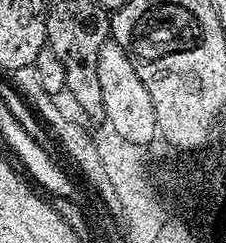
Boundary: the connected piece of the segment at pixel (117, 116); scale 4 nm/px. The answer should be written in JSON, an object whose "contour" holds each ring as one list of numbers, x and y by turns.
{"contour":[[108,38,101,46,101,54,97,54,97,78,101,78,103,116,105,120,111,123,108,124,110,131,121,134,122,138,127,138,130,142,144,146,150,145,149,142,154,136,157,136,159,127,159,119,153,106,153,98,149,98,149,90,145,90,145,82,141,82,141,78,137,78,137,70,133,66,129,54,125,54,125,50,116,40]]}

